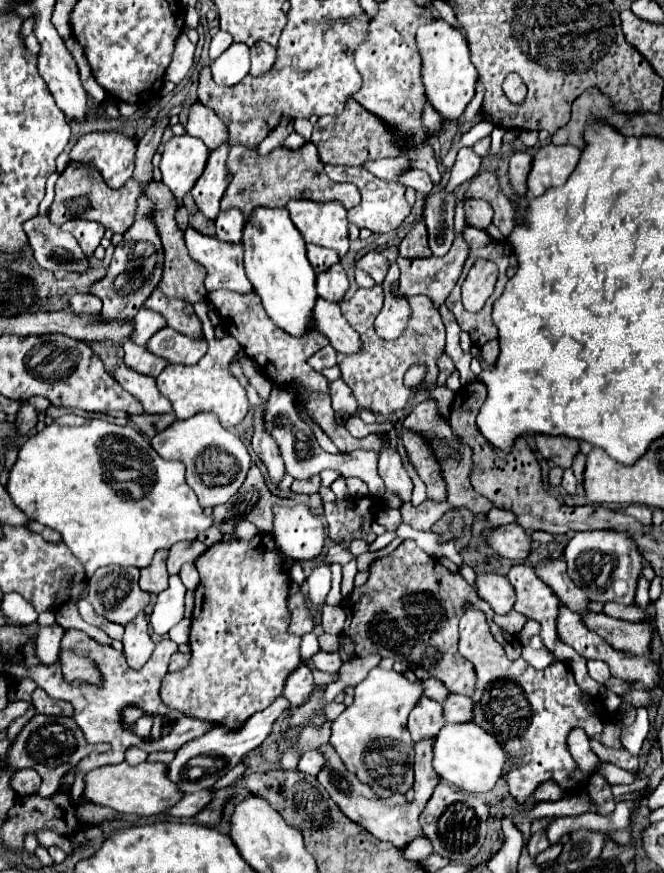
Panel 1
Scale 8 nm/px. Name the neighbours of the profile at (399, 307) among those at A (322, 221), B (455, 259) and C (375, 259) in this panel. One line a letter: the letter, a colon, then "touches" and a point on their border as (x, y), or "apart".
A: apart
B: touches (399, 272)
C: touches (385, 273)

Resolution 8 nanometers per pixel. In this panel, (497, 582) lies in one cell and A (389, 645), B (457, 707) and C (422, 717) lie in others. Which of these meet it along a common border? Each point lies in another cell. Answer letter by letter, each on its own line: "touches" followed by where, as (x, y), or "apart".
A: touches (475, 591)
B: apart
C: apart

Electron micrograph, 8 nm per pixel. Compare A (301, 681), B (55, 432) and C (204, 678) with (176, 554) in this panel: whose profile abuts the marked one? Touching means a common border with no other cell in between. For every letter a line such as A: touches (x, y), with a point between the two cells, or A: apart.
A: apart
B: touches (181, 540)
C: touches (200, 556)

